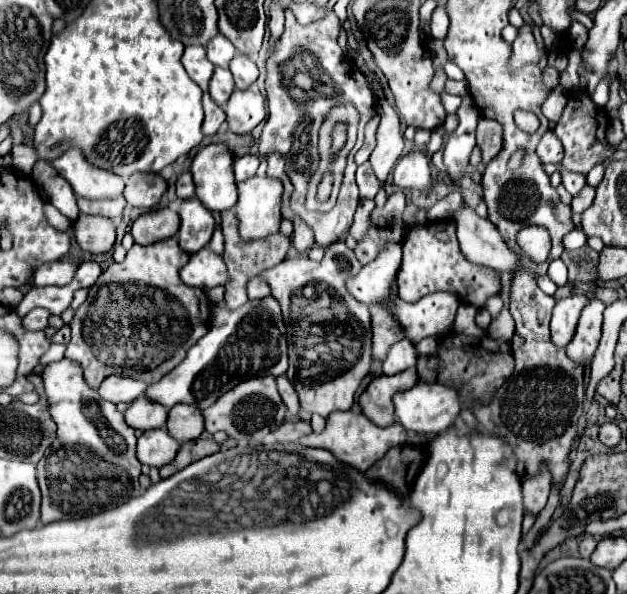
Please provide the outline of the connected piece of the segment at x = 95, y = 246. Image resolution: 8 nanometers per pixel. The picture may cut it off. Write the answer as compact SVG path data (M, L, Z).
M80 215L74 223L74 235L78 245L88 253L106 253L112 249L116 229L108 217Z

